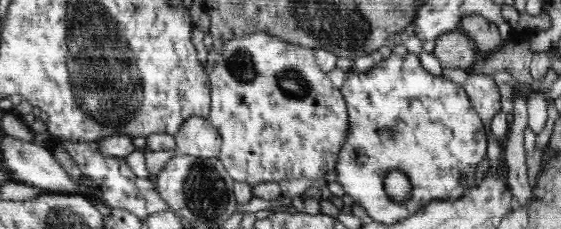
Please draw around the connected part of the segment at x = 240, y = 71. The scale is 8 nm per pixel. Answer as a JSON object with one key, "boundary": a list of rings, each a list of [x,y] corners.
{"boundary":[[[252,33],[252,35],[244,35],[244,37],[226,42],[226,45],[218,50],[218,55],[216,65],[208,72],[211,103],[210,115],[208,115],[207,120],[220,134],[221,152],[219,158],[232,179],[249,183],[252,186],[261,183],[279,183],[287,177],[294,177],[294,179],[307,177],[315,180],[316,177],[324,179],[326,175],[333,175],[340,148],[345,142],[349,128],[348,108],[346,108],[346,102],[344,102],[344,96],[340,94],[339,87],[332,84],[328,74],[324,73],[318,65],[313,50],[300,47],[300,45],[290,45],[290,43],[280,41],[278,37],[268,35],[268,33]]]}

